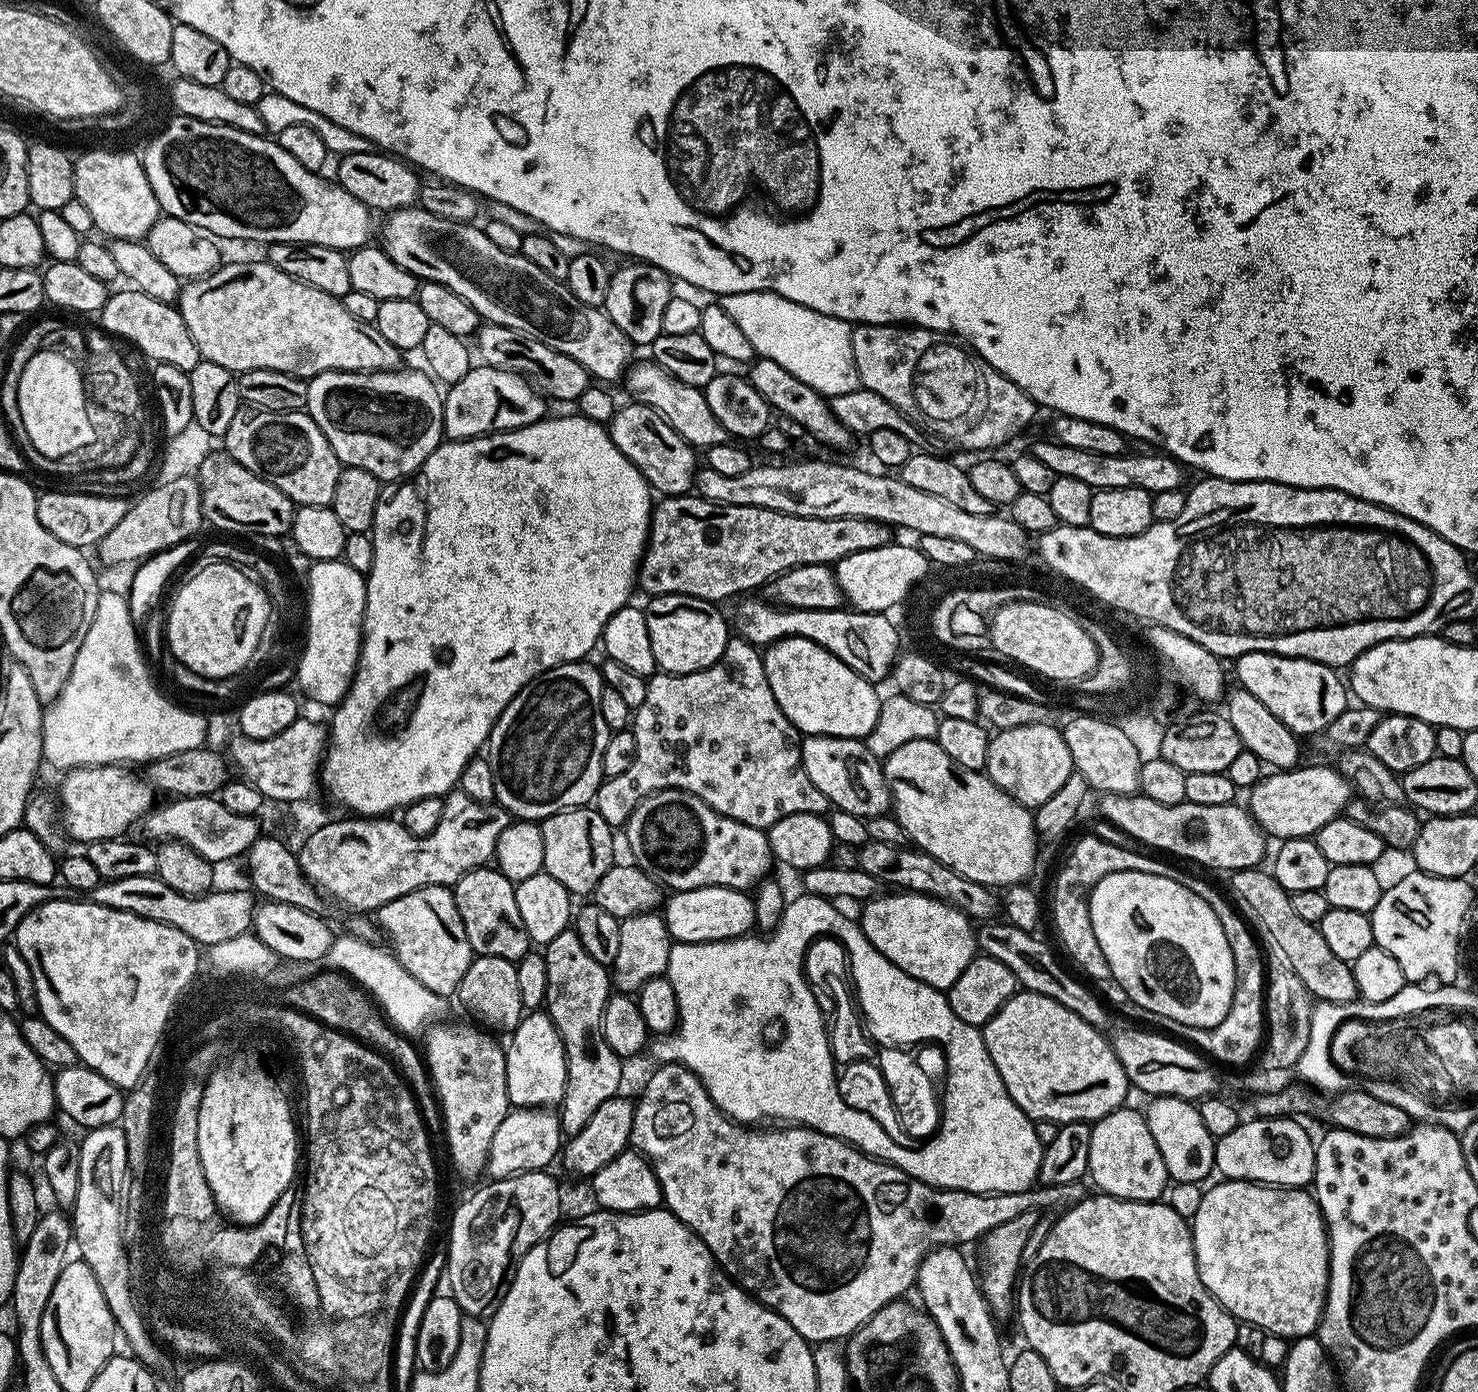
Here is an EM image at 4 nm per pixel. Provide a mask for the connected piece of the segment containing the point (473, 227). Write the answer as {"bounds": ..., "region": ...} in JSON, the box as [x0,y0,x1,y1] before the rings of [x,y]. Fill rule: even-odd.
{"bounds":[380,206,633,382],"region":[[[419,206],[399,208],[397,212],[387,213],[383,220],[384,229],[380,236],[384,239],[382,247],[386,255],[398,262],[398,266],[410,270],[417,281],[441,284],[454,290],[458,298],[474,306],[481,321],[510,326],[510,330],[518,330],[522,334],[530,334],[530,338],[538,338],[538,342],[546,342],[546,346],[574,358],[574,362],[582,365],[589,377],[596,382],[619,381],[633,363],[632,341],[622,334],[622,330],[618,330],[618,326],[614,326],[607,312],[578,302],[578,298],[570,294],[567,283],[550,278],[550,274],[545,274],[540,267],[534,266],[534,262],[526,262],[526,258],[519,252],[507,252],[494,246],[494,242],[486,238],[483,227],[475,223],[450,222],[450,218],[438,218],[438,214],[430,214]]]}

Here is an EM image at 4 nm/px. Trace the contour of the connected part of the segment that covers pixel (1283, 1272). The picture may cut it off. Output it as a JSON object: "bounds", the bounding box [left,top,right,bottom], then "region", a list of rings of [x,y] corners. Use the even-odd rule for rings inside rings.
{"bounds":[1190,1179,1328,1338],"region":[[[1221,1179],[1211,1189],[1205,1191],[1202,1203],[1198,1205],[1198,1214],[1190,1217],[1192,1245],[1196,1255],[1198,1274],[1202,1278],[1202,1286],[1219,1302],[1237,1321],[1252,1325],[1253,1329],[1285,1338],[1311,1336],[1320,1327],[1320,1315],[1324,1312],[1324,1299],[1328,1297],[1328,1230],[1324,1215],[1316,1204],[1316,1197],[1311,1191],[1302,1188],[1277,1188],[1266,1184],[1253,1184],[1251,1180]]]}

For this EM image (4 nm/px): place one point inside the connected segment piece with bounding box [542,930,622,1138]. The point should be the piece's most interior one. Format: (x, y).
(577, 986)

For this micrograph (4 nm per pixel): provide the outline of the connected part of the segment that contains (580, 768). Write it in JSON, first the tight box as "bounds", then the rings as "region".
{"bounds":[486,662,610,822],"region":[[[573,662],[570,664],[560,664],[556,668],[546,668],[542,675],[531,680],[521,692],[513,698],[502,710],[498,722],[492,727],[491,734],[488,735],[486,745],[486,757],[493,771],[495,803],[499,804],[513,817],[522,820],[534,820],[542,822],[547,816],[553,816],[559,812],[564,812],[567,808],[582,808],[591,805],[596,799],[596,792],[605,779],[602,770],[602,754],[606,751],[606,742],[610,735],[610,730],[606,726],[606,721],[602,718],[602,710],[598,710],[598,698],[602,698],[602,690],[606,687],[601,673],[596,668],[592,669],[588,662]]]}

